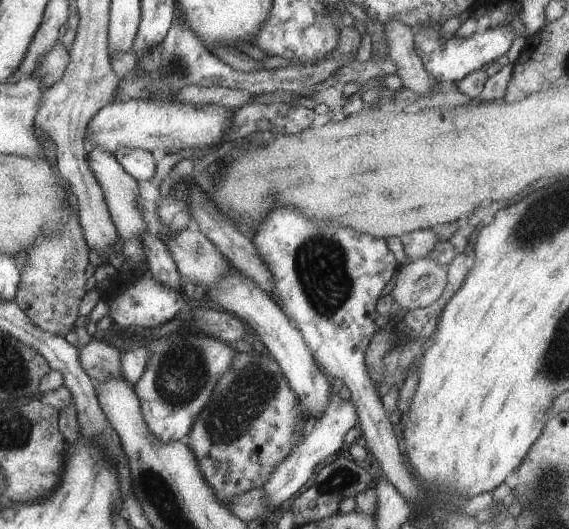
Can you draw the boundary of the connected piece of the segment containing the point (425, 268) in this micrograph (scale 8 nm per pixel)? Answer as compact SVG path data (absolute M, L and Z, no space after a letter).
M427 257L400 265L394 276L396 282L390 296L406 310L424 308L436 302L448 284L445 267Z

